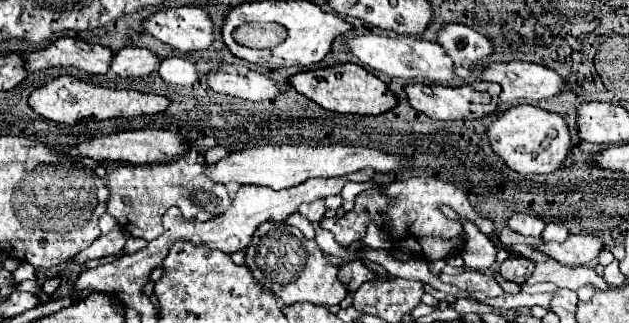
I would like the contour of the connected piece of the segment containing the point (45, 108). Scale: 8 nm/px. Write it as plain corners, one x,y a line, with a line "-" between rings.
58,77
52,83
36,89
30,99
28,99
30,107
50,119
50,121
58,121
58,123
66,123
66,125
74,125
82,119
90,119
90,121
104,121
104,119
112,119
112,117
136,117
136,115
154,115
154,113
162,113
170,107
170,99
162,97
162,95
150,95
150,93
140,93
140,91
118,91
118,89
104,89
104,87
94,87
88,85
76,77

